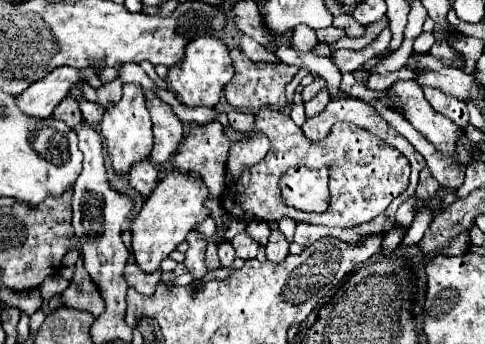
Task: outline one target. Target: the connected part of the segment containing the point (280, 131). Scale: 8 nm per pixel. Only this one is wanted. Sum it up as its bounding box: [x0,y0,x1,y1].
[221,107,411,227]

